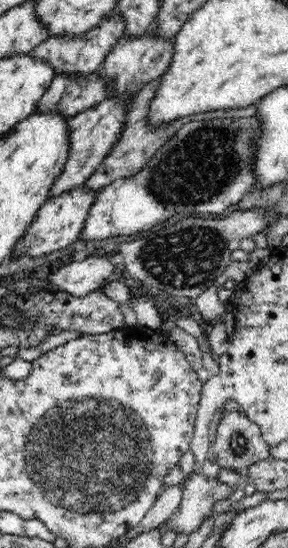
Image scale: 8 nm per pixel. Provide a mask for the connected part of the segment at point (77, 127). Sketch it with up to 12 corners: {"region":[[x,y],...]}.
{"region":[[131,99],[67,119],[69,155],[50,199],[82,187],[119,140]]}

